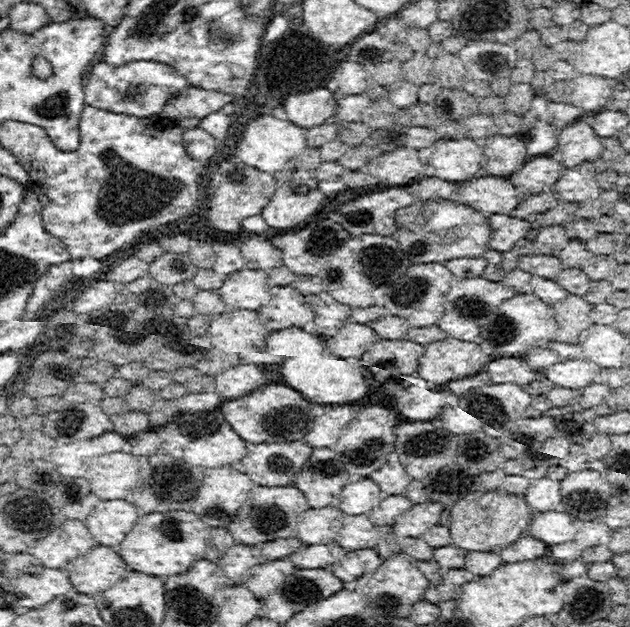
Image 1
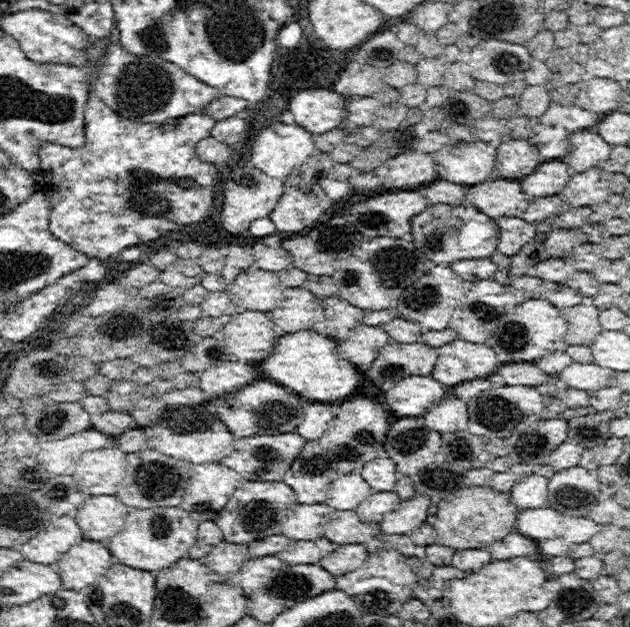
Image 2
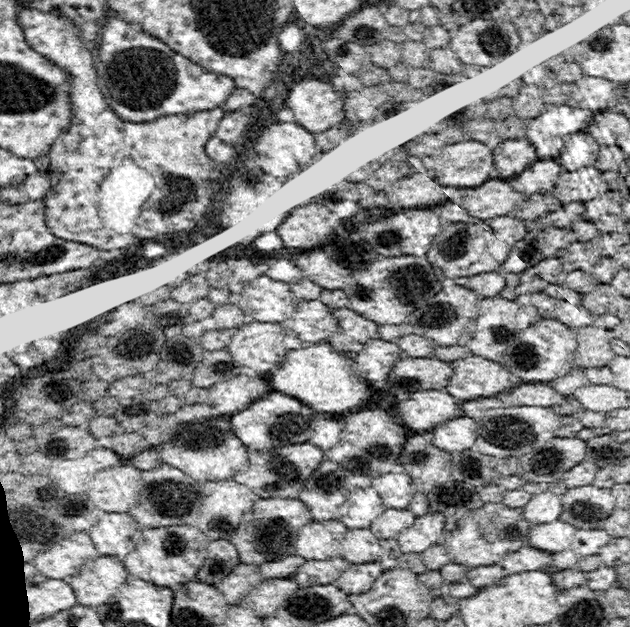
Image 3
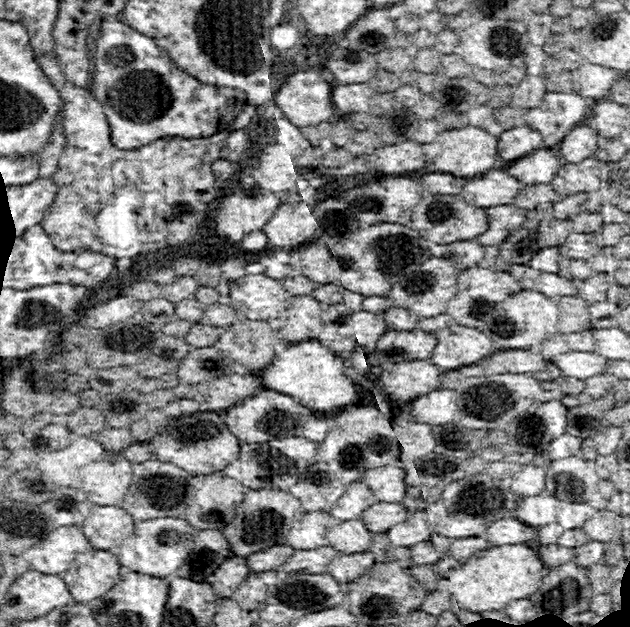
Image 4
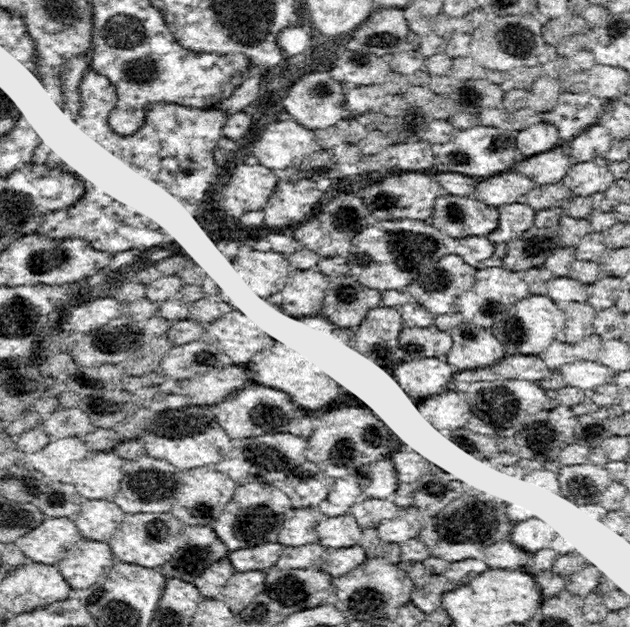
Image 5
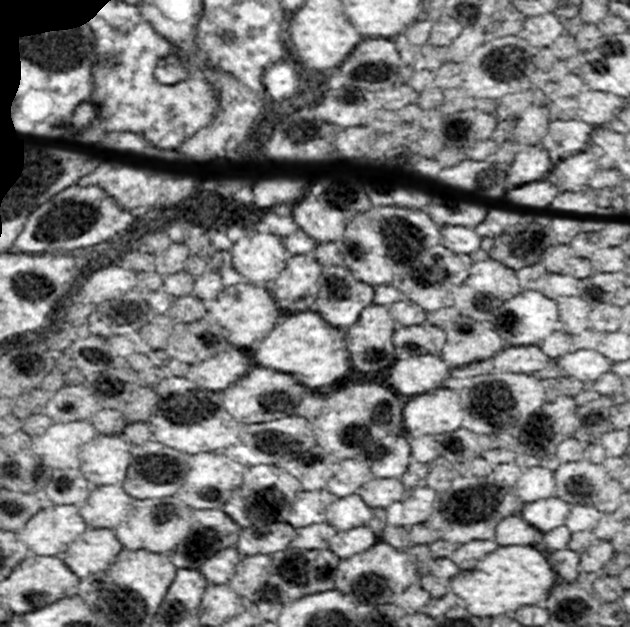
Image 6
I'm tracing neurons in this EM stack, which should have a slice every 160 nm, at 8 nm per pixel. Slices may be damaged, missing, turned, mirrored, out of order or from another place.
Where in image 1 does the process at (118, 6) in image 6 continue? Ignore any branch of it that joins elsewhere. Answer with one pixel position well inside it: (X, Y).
(141, 89)

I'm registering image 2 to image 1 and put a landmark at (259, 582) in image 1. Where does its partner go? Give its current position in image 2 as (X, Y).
(247, 579)

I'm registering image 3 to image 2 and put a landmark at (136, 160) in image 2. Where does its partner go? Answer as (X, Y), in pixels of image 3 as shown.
(139, 155)

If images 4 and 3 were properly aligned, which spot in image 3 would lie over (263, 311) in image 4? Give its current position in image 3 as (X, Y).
(270, 312)

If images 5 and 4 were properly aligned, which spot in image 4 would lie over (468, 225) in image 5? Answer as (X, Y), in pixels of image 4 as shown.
(453, 228)

